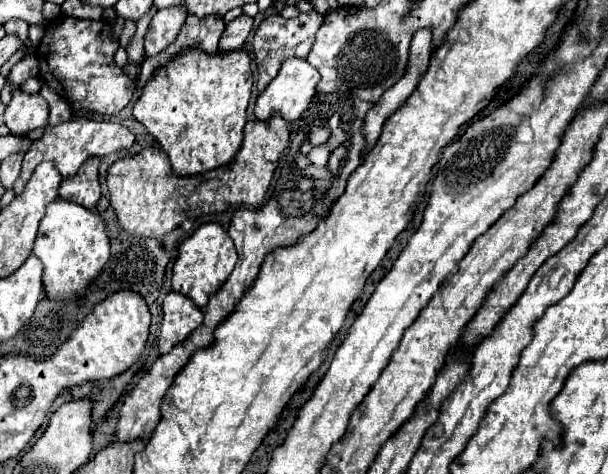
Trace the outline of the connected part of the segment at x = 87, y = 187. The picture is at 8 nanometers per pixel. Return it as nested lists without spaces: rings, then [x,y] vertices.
[[[87,160],[77,176],[67,178],[59,188],[59,198],[75,202],[87,210],[95,210],[97,200],[101,198],[99,188],[99,160]]]

